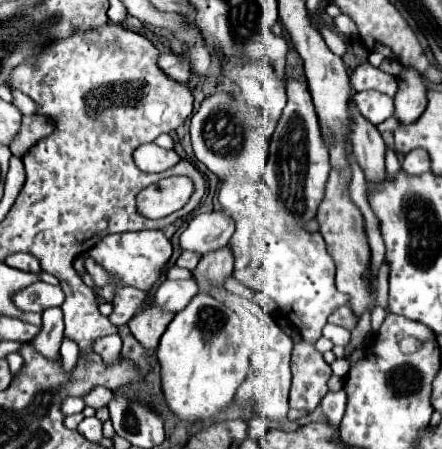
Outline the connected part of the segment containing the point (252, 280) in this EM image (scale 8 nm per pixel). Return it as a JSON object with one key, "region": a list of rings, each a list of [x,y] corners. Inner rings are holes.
{"region":[[[215,92],[213,96],[207,96],[201,102],[199,112],[191,118],[191,144],[195,158],[221,180],[219,204],[231,212],[235,221],[235,232],[230,240],[230,244],[234,245],[233,252],[225,246],[223,250],[205,254],[193,270],[193,276],[199,282],[199,292],[209,294],[213,284],[223,284],[225,278],[233,274],[241,284],[253,290],[263,290],[279,304],[281,312],[287,314],[303,338],[293,346],[291,354],[293,378],[289,408],[313,412],[327,394],[327,380],[331,378],[331,368],[323,360],[323,354],[315,348],[315,342],[321,338],[329,314],[347,304],[347,294],[339,294],[335,288],[335,264],[325,250],[323,236],[319,232],[311,234],[299,226],[287,226],[285,218],[277,210],[275,196],[262,178],[267,162],[269,134],[271,130],[263,124],[261,116],[255,110],[249,112],[247,106],[241,106],[241,100],[235,100],[229,92]],[[237,237],[250,240],[252,248],[249,252],[237,249]]]}

